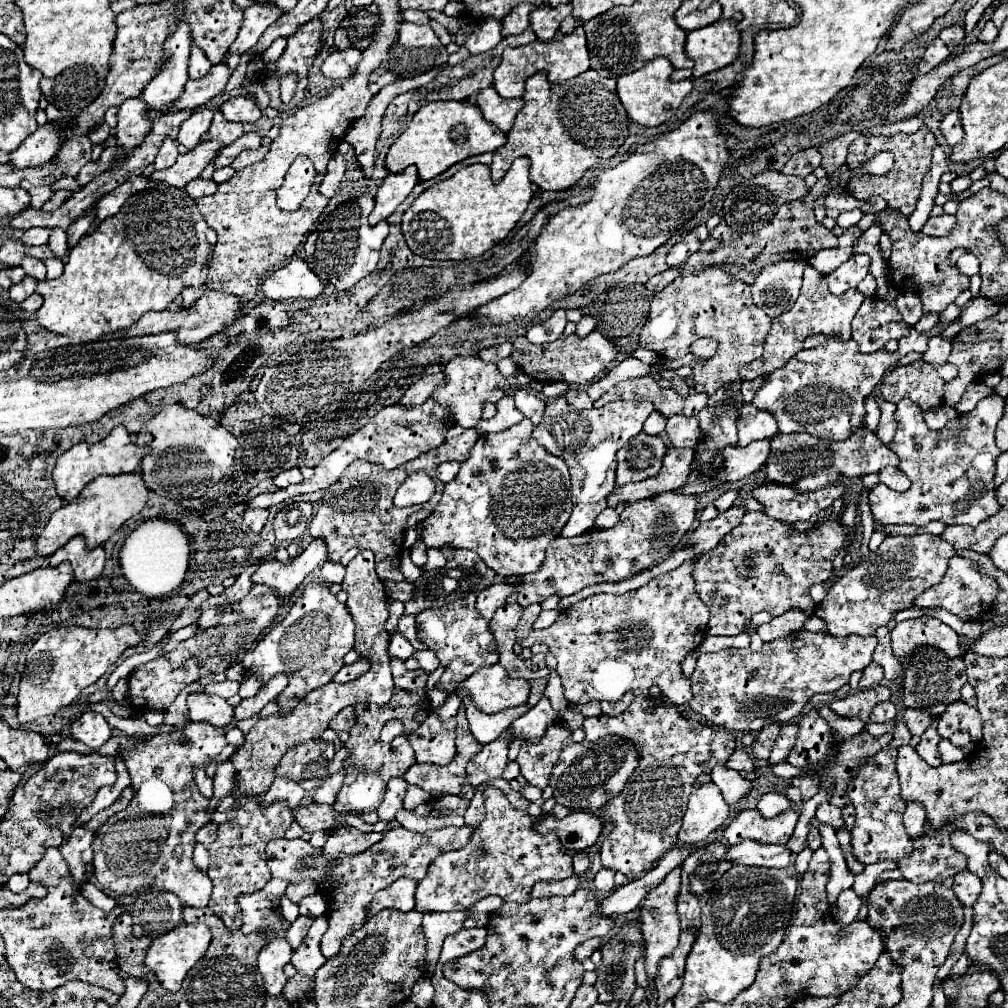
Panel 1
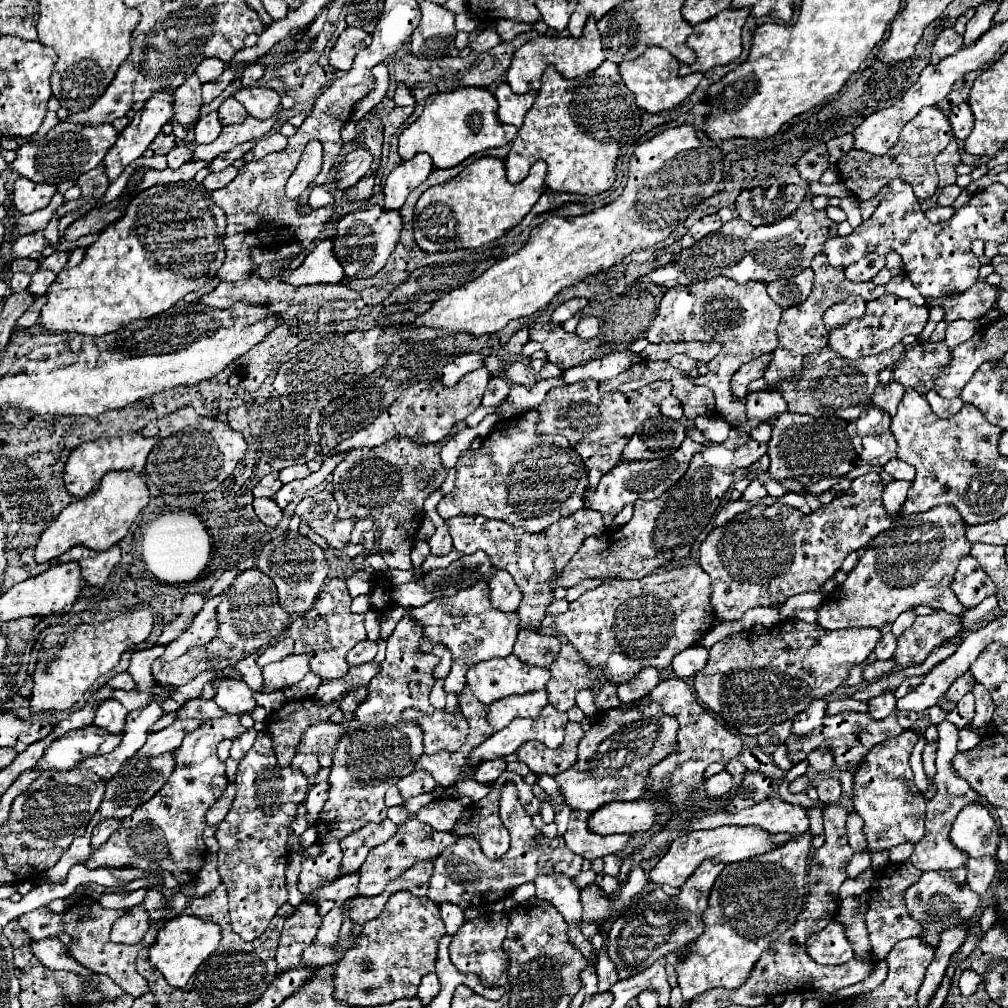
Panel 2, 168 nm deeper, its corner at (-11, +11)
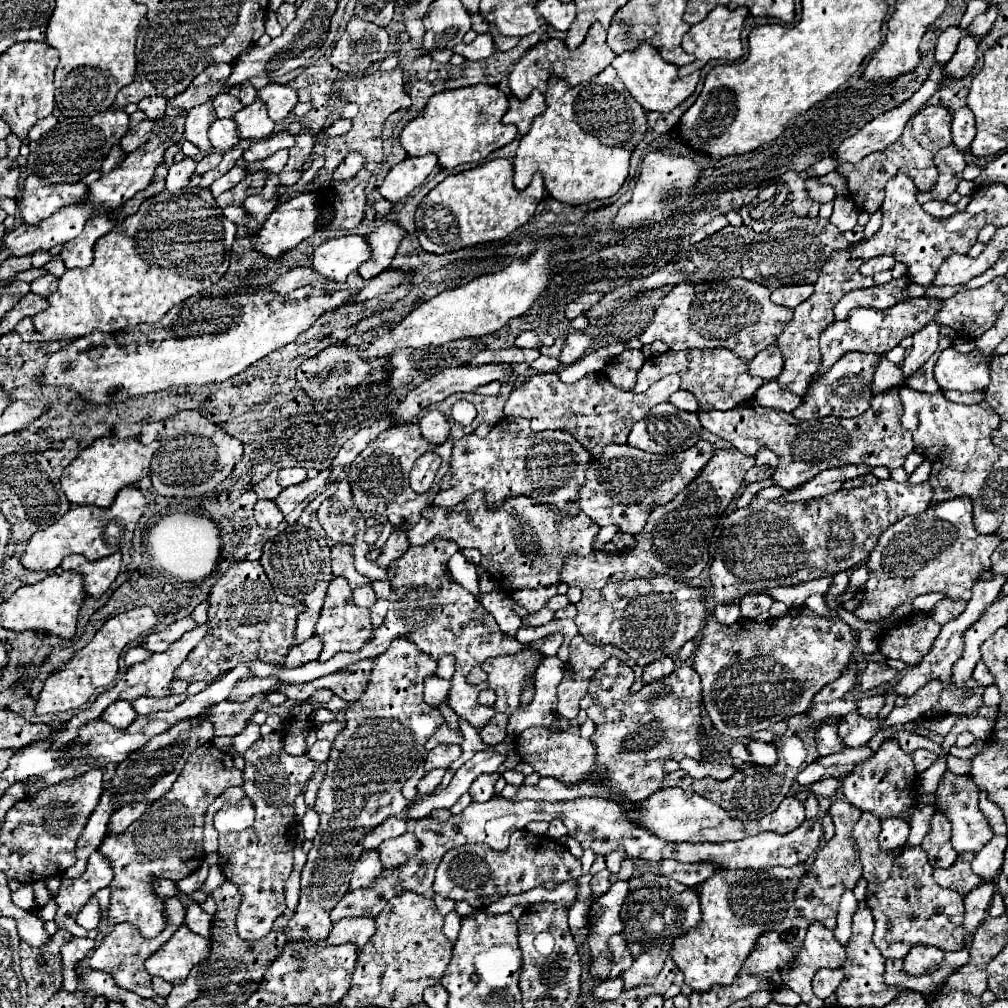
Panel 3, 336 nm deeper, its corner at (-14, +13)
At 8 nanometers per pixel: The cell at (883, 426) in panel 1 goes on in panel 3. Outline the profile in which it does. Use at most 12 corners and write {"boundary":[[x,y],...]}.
{"boundary":[[885,356],[877,362],[873,394],[903,380],[901,368]]}

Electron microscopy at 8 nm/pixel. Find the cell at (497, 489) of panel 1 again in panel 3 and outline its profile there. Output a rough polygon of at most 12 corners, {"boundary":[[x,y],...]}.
{"boundary":[[503,418],[453,442],[435,506],[483,490],[579,514],[591,454],[561,430]]}

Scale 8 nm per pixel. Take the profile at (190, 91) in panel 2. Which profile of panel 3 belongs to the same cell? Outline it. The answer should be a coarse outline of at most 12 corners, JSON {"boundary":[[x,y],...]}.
{"boundary":[[211,102],[191,108],[185,138],[211,152],[209,126],[217,120]]}

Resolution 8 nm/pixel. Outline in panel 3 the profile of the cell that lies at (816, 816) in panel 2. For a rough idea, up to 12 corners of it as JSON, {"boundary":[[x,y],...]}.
{"boundary":[[809,790],[795,794],[805,804],[807,818],[819,816],[819,802]]}

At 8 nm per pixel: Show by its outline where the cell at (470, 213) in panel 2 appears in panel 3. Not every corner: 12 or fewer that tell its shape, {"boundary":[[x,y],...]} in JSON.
{"boundary":[[505,158],[447,176],[415,212],[425,252],[503,240],[543,176],[515,190]]}

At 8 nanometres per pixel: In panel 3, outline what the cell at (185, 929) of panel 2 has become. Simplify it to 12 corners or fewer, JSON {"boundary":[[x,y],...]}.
{"boundary":[[183,924],[145,960],[145,970],[181,984],[209,954],[207,938]]}

